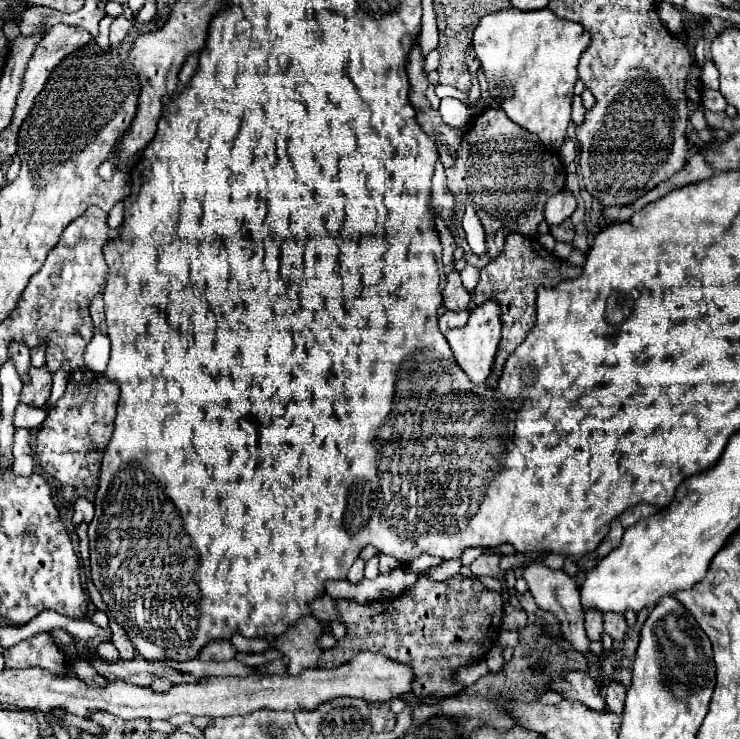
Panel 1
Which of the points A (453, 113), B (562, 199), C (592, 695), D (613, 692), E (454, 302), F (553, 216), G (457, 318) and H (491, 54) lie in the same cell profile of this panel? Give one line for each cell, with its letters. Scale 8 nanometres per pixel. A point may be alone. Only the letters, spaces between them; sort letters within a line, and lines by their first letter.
A
B F
C
D
E
G
H

